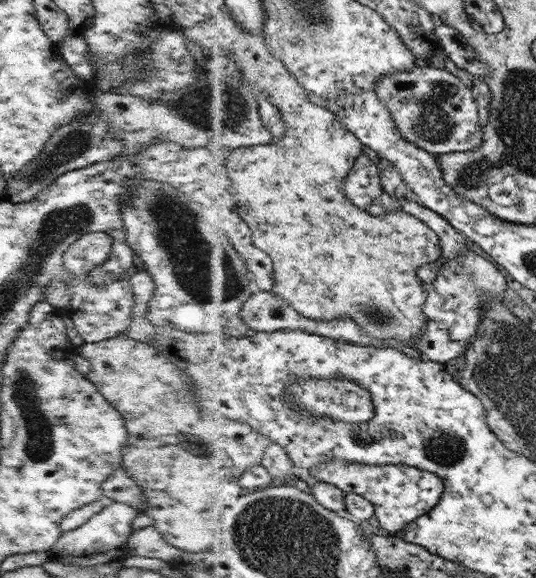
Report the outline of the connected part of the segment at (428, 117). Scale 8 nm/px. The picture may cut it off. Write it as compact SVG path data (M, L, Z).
M417 66L410 71L385 75L377 83L377 90L406 140L436 155L462 153L478 148L484 135L472 91L460 80L452 66L443 69Z

